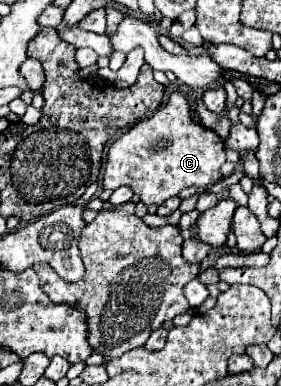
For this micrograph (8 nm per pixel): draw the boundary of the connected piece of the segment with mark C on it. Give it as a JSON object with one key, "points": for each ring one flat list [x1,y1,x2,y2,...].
{"points":[[173,92,165,106,149,114,111,144,103,174,103,188,115,190,119,186,133,186,135,196,139,196,145,206,159,206,167,198,177,196,183,188,205,188,217,184,223,178,223,162,223,140,213,130,193,122,189,100,181,92]]}

